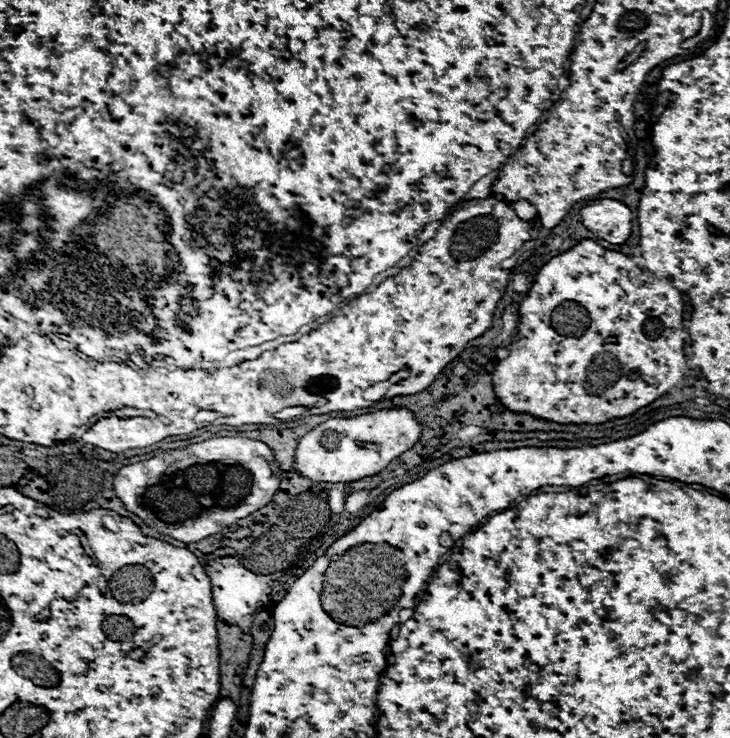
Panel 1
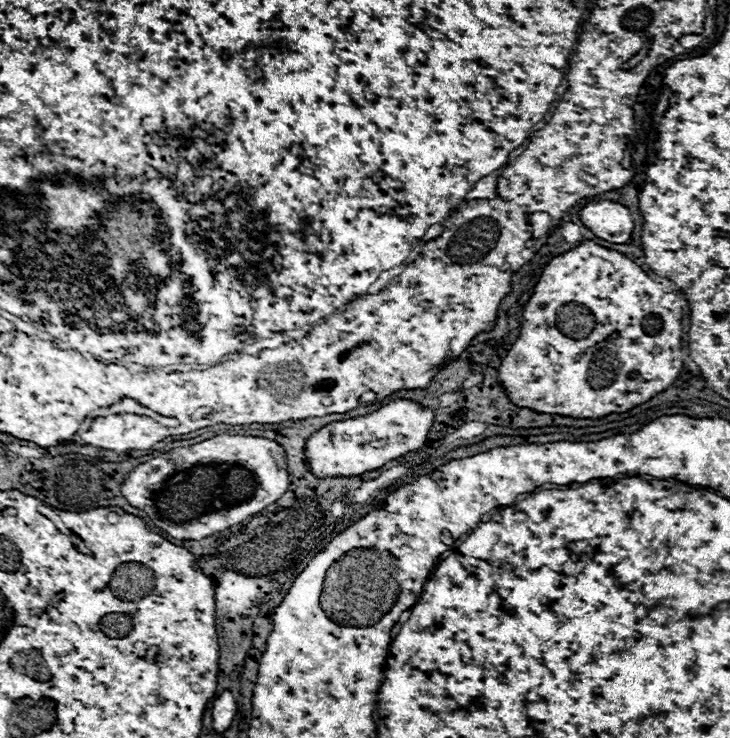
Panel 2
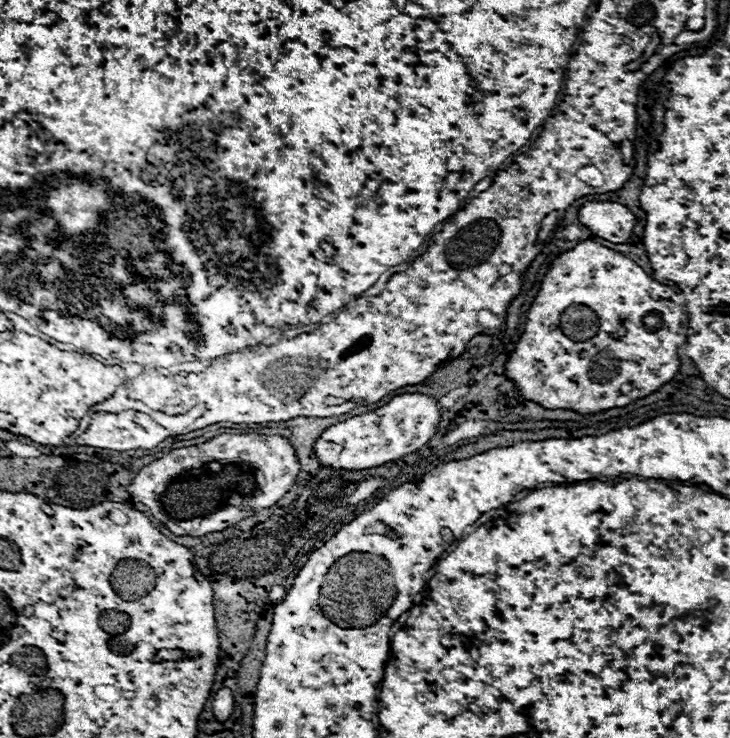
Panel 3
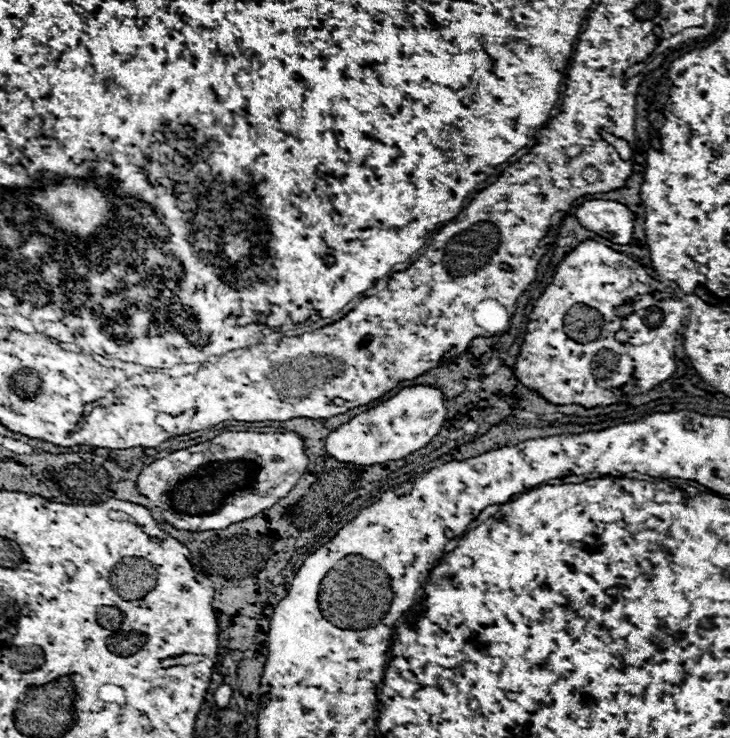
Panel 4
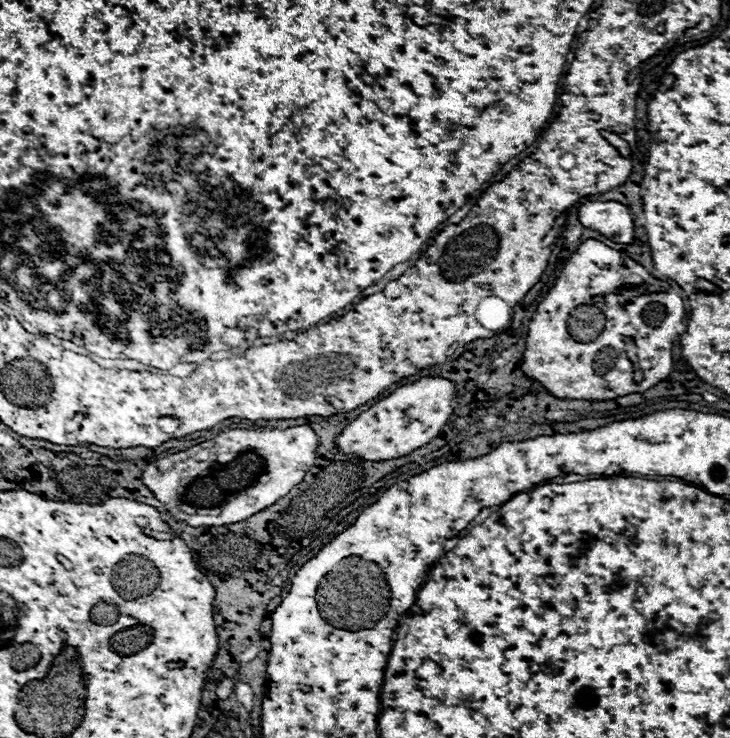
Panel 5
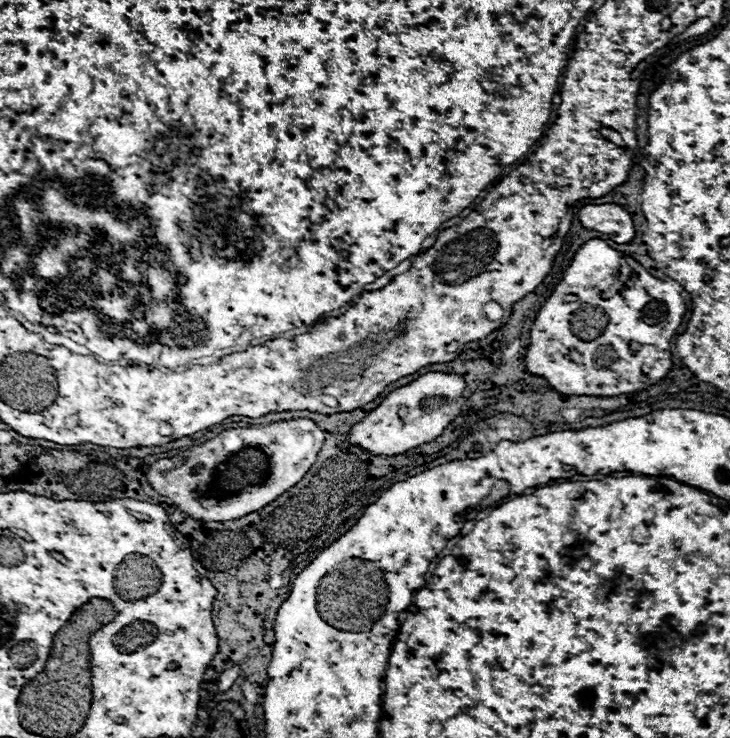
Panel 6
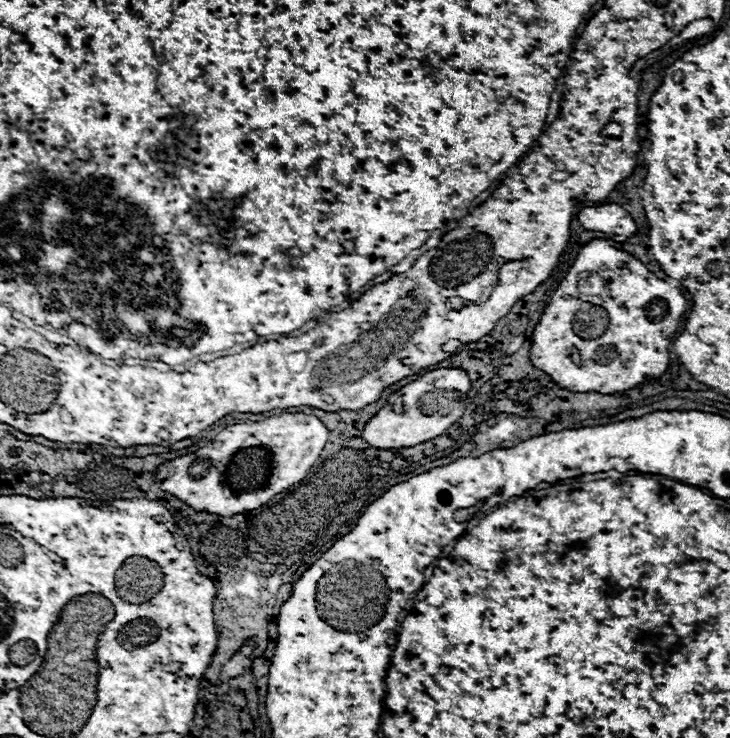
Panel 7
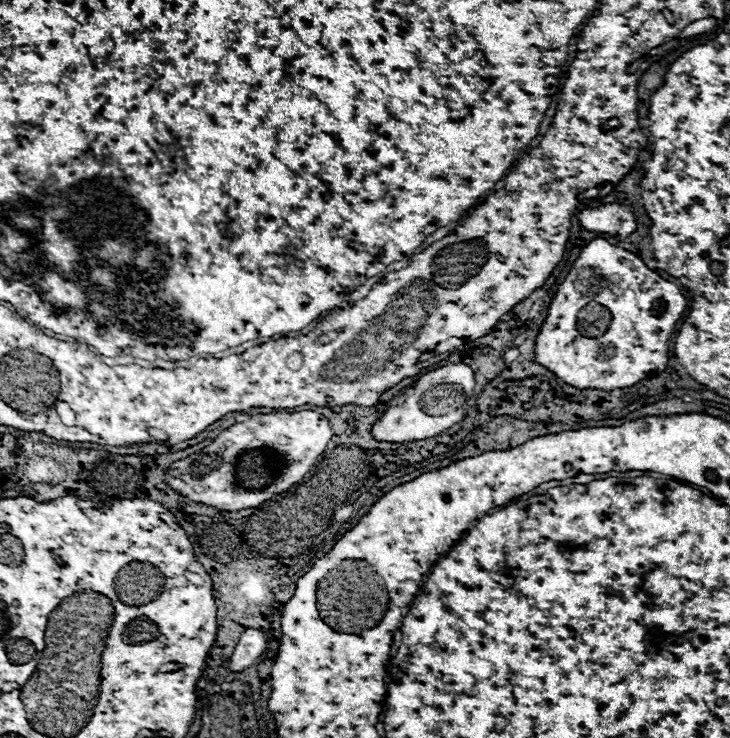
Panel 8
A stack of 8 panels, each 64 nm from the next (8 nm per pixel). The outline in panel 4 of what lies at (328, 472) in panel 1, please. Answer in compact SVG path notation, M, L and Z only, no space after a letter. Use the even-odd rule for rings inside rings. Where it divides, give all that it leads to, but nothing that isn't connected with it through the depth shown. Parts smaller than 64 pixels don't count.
M428 386L402 388L388 402L382 402L372 410L354 416L350 422L330 432L324 444L324 454L342 464L356 466L374 466L384 464L388 460L400 460L426 446L438 434L444 418L446 406L440 388Z

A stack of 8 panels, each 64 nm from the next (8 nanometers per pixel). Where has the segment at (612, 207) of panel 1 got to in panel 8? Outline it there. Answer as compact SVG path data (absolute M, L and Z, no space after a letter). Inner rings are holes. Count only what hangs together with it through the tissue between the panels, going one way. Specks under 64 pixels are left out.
M604 204L600 208L586 208L578 212L578 220L586 230L606 232L616 236L630 236L636 230L632 212L620 204Z

